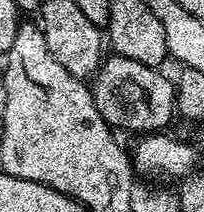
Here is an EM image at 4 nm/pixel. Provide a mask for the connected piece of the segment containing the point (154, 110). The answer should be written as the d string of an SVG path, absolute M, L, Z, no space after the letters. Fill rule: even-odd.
M116 54L102 59L97 75L92 77L91 91L99 114L103 114L110 128L122 128L136 134L157 134L168 129L165 127L175 117L175 84L163 73L151 66L143 66L143 62L131 62L131 58Z

